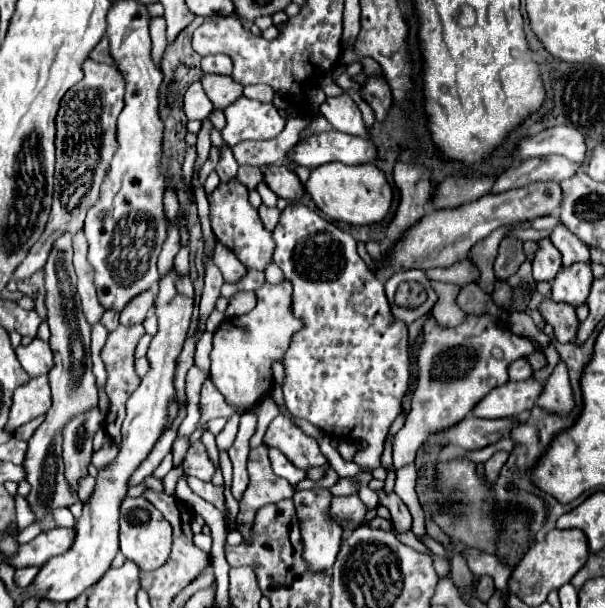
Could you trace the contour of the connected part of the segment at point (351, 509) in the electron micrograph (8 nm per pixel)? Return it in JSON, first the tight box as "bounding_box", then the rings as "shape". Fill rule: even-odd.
{"bounding_box":[330,495,368,533],"shape":[[[350,495],[350,497],[334,497],[330,515],[346,529],[346,533],[352,533],[356,527],[362,525],[366,511],[368,507],[360,501],[360,497]]]}

